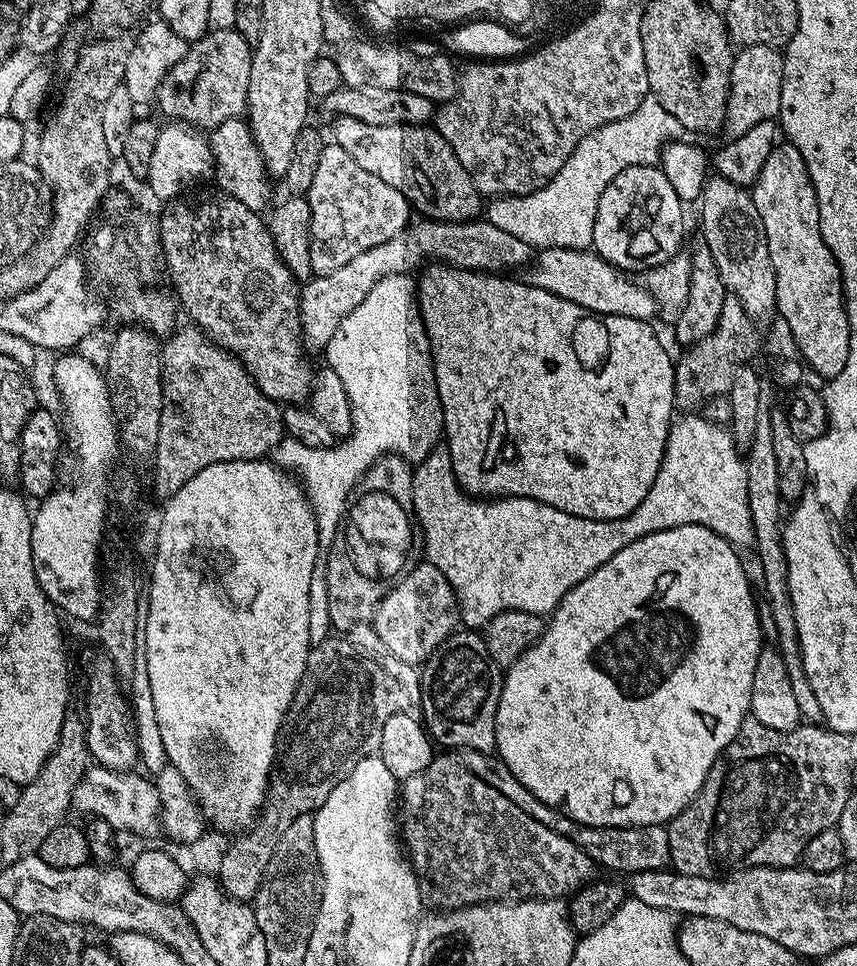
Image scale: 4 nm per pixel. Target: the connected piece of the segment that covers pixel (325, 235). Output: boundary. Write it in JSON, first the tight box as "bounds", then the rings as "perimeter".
{"bounds":[306,143,410,276],"perimeter":[[[336,143],[322,150],[318,170],[306,193],[310,206],[310,266],[317,276],[325,276],[338,266],[346,266],[350,258],[362,250],[377,248],[394,234],[403,232],[410,223],[408,199],[394,186],[386,186],[382,178],[374,178],[370,170],[362,170],[358,162]]]}

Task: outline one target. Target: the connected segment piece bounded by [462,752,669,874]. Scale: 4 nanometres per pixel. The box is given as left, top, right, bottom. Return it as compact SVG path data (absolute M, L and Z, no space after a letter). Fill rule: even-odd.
M468 752L462 762L475 776L482 778L482 782L486 782L486 786L494 786L494 790L498 790L498 794L510 798L510 802L514 802L514 806L526 810L526 814L530 814L530 818L534 818L534 822L542 822L542 826L550 826L550 830L554 830L570 842L574 842L574 846L582 849L595 865L600 867L601 864L602 867L609 868L612 871L609 873L650 872L663 869L669 863L668 830L663 824L618 828L595 828L591 824L577 824L572 817L558 811L557 808L546 806L546 802L534 798L534 794L530 794L530 790L526 790L526 786L522 786L522 782L518 782L518 778L514 778L514 774L510 774L510 770L500 760L499 755Z

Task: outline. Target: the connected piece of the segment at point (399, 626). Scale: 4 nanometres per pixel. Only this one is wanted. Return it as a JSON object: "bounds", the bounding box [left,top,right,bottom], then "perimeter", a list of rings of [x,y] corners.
{"bounds":[374,562,461,666],"perimeter":[[[420,562],[416,568],[405,572],[384,596],[376,608],[374,627],[394,658],[407,666],[420,666],[446,637],[457,631],[461,620],[456,591],[442,570],[427,562]]]}

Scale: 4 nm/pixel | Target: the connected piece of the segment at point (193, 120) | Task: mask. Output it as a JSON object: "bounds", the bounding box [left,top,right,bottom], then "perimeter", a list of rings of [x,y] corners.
{"bounds":[158,27,253,130],"perimeter":[[[235,27],[214,28],[191,41],[188,53],[171,68],[166,78],[162,78],[158,93],[159,99],[164,99],[165,114],[172,116],[168,118],[200,130],[211,130],[227,120],[241,119],[248,106],[253,45],[246,38],[242,38],[242,34]]]}

